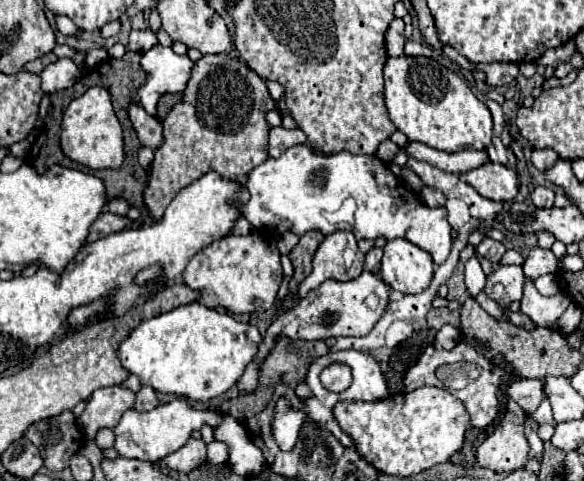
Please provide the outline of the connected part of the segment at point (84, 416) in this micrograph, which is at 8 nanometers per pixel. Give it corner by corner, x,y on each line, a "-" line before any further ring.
122,386
98,388
86,402
86,410
76,418
78,428
88,440
94,440
98,430
114,430
120,416
134,408
134,392

